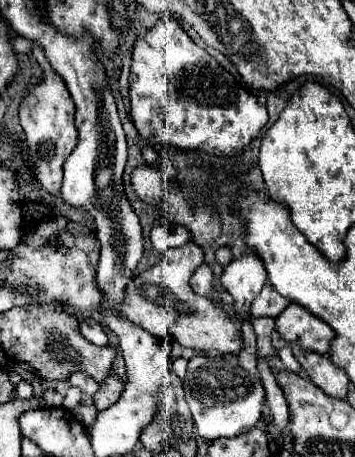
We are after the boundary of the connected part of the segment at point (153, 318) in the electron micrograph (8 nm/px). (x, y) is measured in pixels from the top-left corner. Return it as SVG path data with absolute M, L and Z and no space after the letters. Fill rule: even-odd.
M193 241L181 247L169 249L167 255L157 265L137 275L129 283L127 299L125 299L125 305L121 307L121 313L129 321L141 325L143 329L147 329L149 333L157 337L163 337L163 339L175 337L175 341L183 347L191 347L197 351L215 351L219 355L225 355L225 353L239 355L243 351L243 339L235 321L227 315L227 311L219 303L207 297L195 295L189 287L189 279L193 271L199 265L203 265L203 261L205 261L205 253ZM151 289L159 289L159 293L149 293Z

